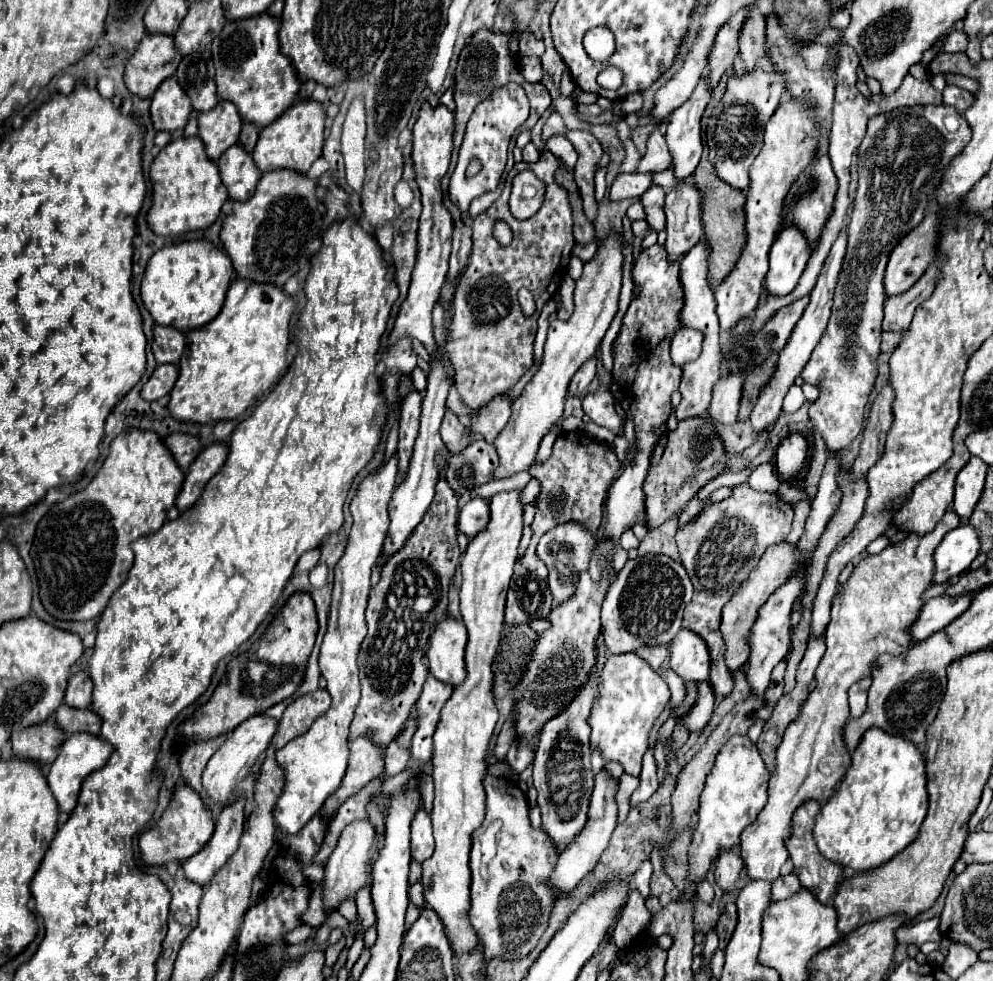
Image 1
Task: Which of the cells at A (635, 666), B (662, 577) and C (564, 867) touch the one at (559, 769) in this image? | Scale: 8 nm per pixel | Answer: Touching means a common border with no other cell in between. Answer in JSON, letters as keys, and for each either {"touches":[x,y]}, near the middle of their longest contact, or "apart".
{"A":{"touches":[595,702]},"B":{"touches":[605,644]},"C":{"touches":[586,814]}}

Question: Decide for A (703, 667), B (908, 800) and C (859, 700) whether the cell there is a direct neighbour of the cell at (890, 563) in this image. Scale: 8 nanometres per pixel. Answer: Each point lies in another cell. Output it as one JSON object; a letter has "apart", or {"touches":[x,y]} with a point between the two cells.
{"A":"apart","B":{"touches":[840,781]},"C":{"touches":[847,692]}}

